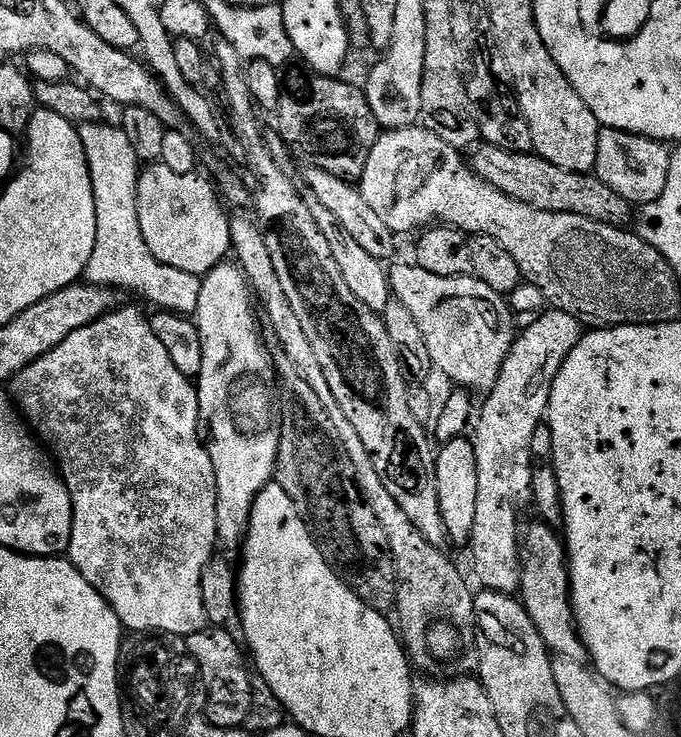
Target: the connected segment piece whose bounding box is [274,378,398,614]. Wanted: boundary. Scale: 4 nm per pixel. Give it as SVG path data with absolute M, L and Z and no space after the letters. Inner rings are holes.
M293 379L292 401L282 408L282 423L280 425L280 445L276 459L275 483L290 494L297 508L306 517L312 537L316 539L318 550L324 556L324 561L335 568L339 576L374 610L385 614L391 613L396 606L396 567L390 554L390 542L386 538L386 530L382 530L382 522L374 514L374 510L364 500L360 492L360 483L356 480L354 462L350 462L350 454L346 454L346 446L334 430L334 422L330 422L330 414L326 414L326 406L306 386L302 379Z

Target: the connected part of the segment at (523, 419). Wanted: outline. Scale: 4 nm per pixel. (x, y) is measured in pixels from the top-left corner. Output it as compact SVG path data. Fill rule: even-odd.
M562 309L544 310L533 319L533 324L523 325L522 331L512 344L510 354L502 366L498 382L491 392L483 397L484 405L479 405L478 419L474 424L476 436L471 437L478 458L478 510L474 514L474 530L470 541L472 548L472 568L480 579L479 587L490 592L506 592L516 594L522 582L522 524L520 528L520 507L529 503L532 495L532 443L534 430L548 415L550 390L554 386L554 378L558 378L558 370L562 370L562 362L578 346L582 335L582 323L579 318L564 313Z

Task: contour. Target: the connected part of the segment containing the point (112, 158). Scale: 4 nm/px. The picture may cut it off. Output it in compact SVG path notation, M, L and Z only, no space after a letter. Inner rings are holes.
M97 122L79 125L82 146L86 150L86 160L90 166L90 174L94 182L94 206L98 214L94 254L90 254L90 262L86 266L83 279L89 284L97 284L103 288L133 292L153 304L153 309L161 312L175 312L178 316L191 317L198 310L198 294L202 294L202 279L194 274L186 274L186 270L174 270L174 266L166 266L150 254L150 246L142 238L142 226L138 226L138 202L136 191L142 171L142 161L134 154L134 146L130 146L130 138L126 138L123 127Z

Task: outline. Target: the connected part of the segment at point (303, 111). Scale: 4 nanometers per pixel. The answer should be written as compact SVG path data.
M292 62L283 69L280 81L280 101L274 113L279 136L288 144L293 153L296 152L305 161L305 165L321 168L334 174L339 180L359 181L366 170L367 159L374 150L376 140L382 133L380 123L368 105L368 98L363 88L348 85L335 76L319 76L313 68L300 62Z

